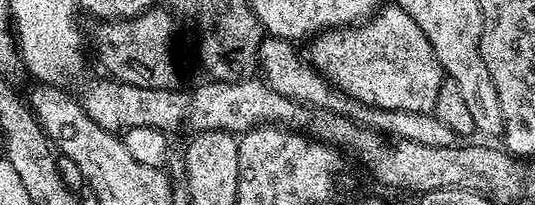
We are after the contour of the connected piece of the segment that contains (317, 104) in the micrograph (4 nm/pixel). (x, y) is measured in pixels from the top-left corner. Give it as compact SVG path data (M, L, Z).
M264 36L259 48L259 64L262 80L267 86L281 95L285 95L291 101L298 101L300 105L309 105L312 109L328 109L350 121L356 121L367 129L382 133L397 141L409 143L421 143L424 147L449 147L456 144L457 138L441 119L437 119L434 112L422 113L421 111L393 111L392 109L372 109L370 105L362 105L351 97L346 97L338 89L327 84L306 60L299 58L294 50L292 42L285 41L281 37Z

